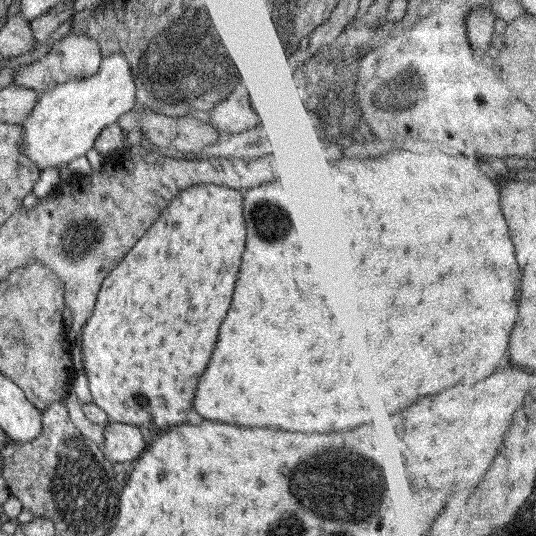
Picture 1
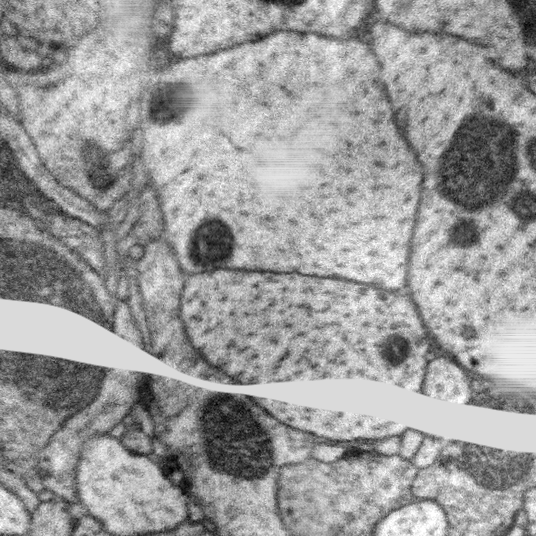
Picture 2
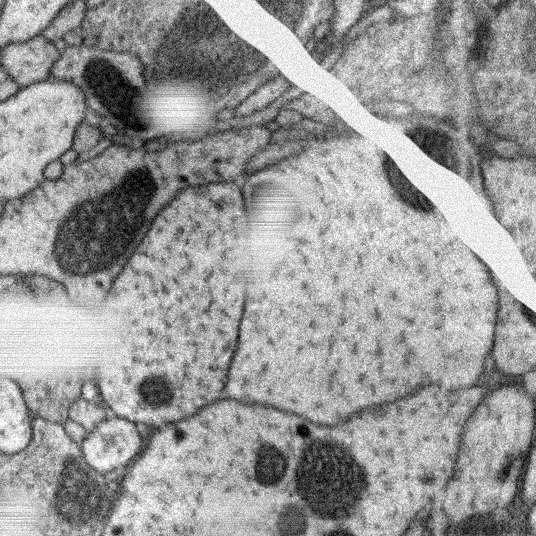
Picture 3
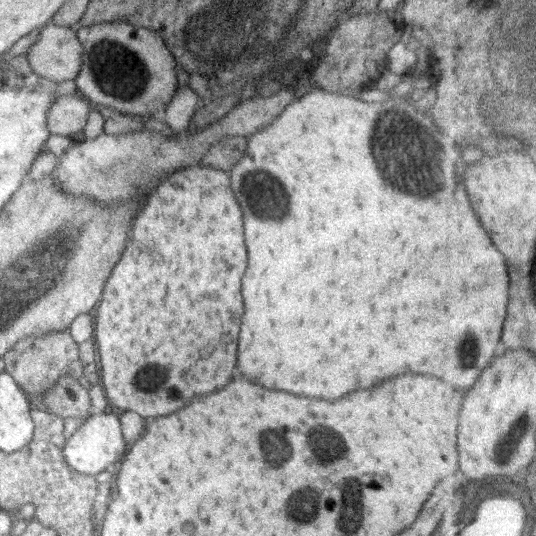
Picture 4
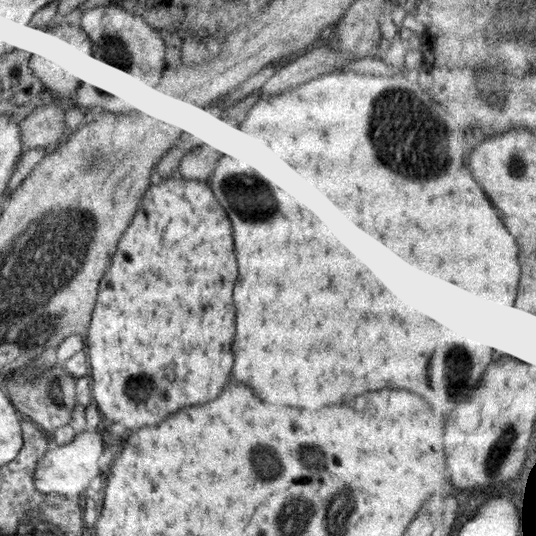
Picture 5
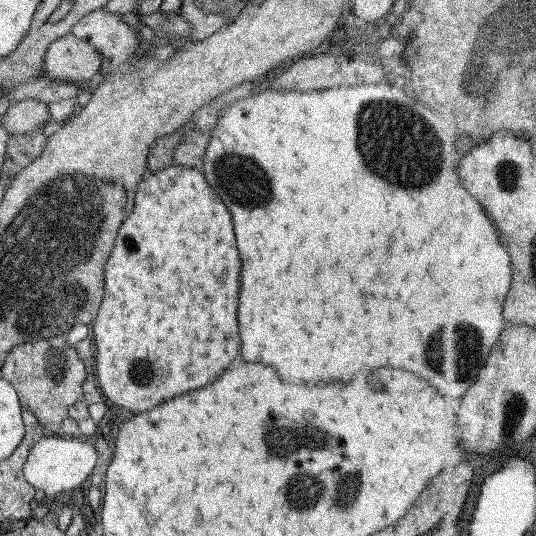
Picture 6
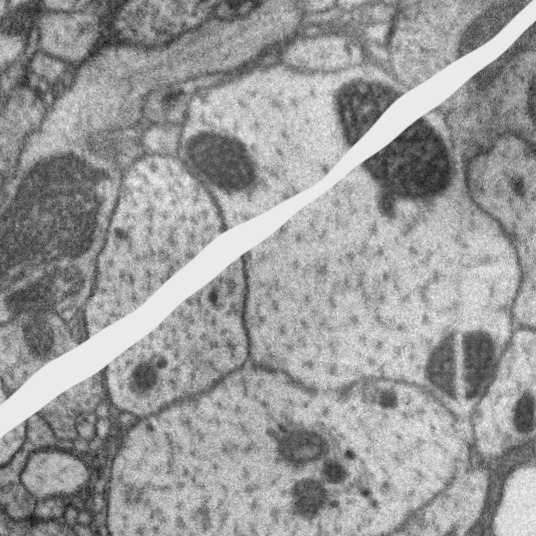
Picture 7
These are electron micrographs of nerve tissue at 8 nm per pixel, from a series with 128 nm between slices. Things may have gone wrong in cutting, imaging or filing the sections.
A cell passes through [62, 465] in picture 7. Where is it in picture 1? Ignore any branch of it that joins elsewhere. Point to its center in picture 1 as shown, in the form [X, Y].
[123, 443]

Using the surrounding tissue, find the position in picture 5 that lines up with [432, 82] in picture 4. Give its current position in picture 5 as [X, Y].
[439, 69]

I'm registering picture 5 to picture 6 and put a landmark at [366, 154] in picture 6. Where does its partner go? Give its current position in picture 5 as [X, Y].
[372, 142]

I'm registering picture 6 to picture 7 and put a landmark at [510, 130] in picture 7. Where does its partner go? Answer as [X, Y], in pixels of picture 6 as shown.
[501, 119]

